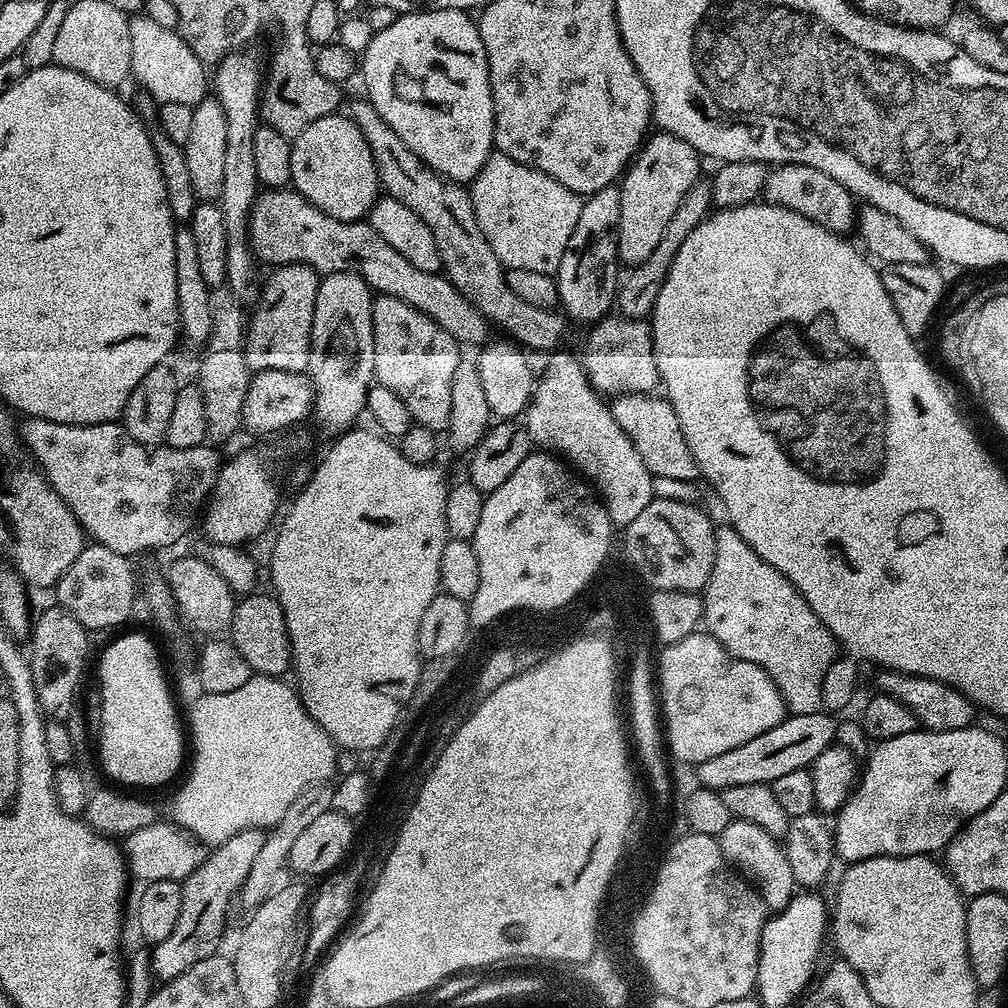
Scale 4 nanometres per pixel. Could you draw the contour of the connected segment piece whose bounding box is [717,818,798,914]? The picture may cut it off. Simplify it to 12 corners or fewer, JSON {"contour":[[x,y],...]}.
{"contour":[[734,818],[717,840],[723,857],[775,914],[798,886],[783,845]]}

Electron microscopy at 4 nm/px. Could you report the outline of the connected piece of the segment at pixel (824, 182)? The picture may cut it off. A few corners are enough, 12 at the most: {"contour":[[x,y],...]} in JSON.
{"contour":[[777,164],[762,196],[832,232],[851,233],[858,204],[814,166]]}

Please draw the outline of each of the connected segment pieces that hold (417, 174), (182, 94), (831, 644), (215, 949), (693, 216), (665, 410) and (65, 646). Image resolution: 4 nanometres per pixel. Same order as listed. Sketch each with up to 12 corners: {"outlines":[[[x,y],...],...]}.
{"outlines":[[[360,98],[381,189],[430,226],[448,281],[517,345],[565,317],[510,290],[471,191],[421,162]],[[129,19],[132,76],[156,101],[196,104],[205,61],[177,30]],[[730,526],[703,627],[762,666],[793,716],[821,711],[836,637]],[[242,830],[184,877],[182,914],[151,949],[165,982],[221,951],[228,907],[262,850]],[[697,180],[662,242],[619,281],[619,315],[651,313],[682,242],[706,219],[712,186]],[[656,394],[610,407],[653,476],[697,479],[678,414]],[[59,606],[37,615],[29,668],[40,711],[65,721],[90,650]]]}

